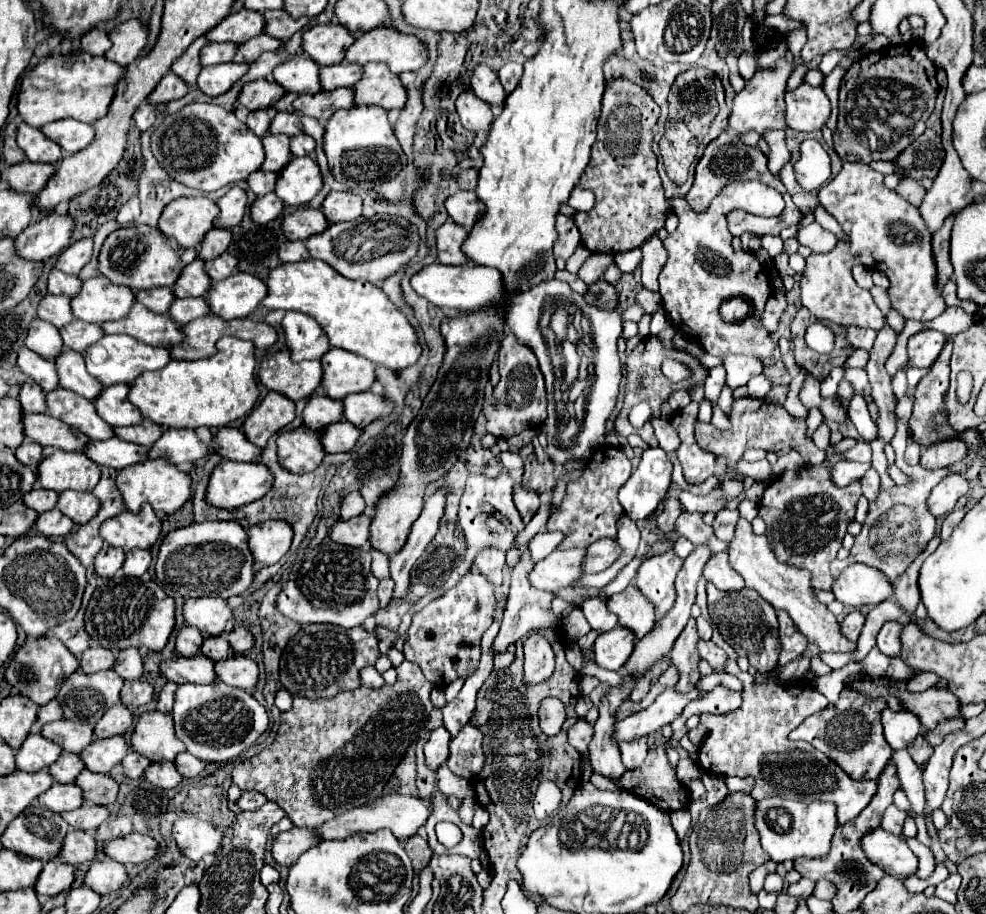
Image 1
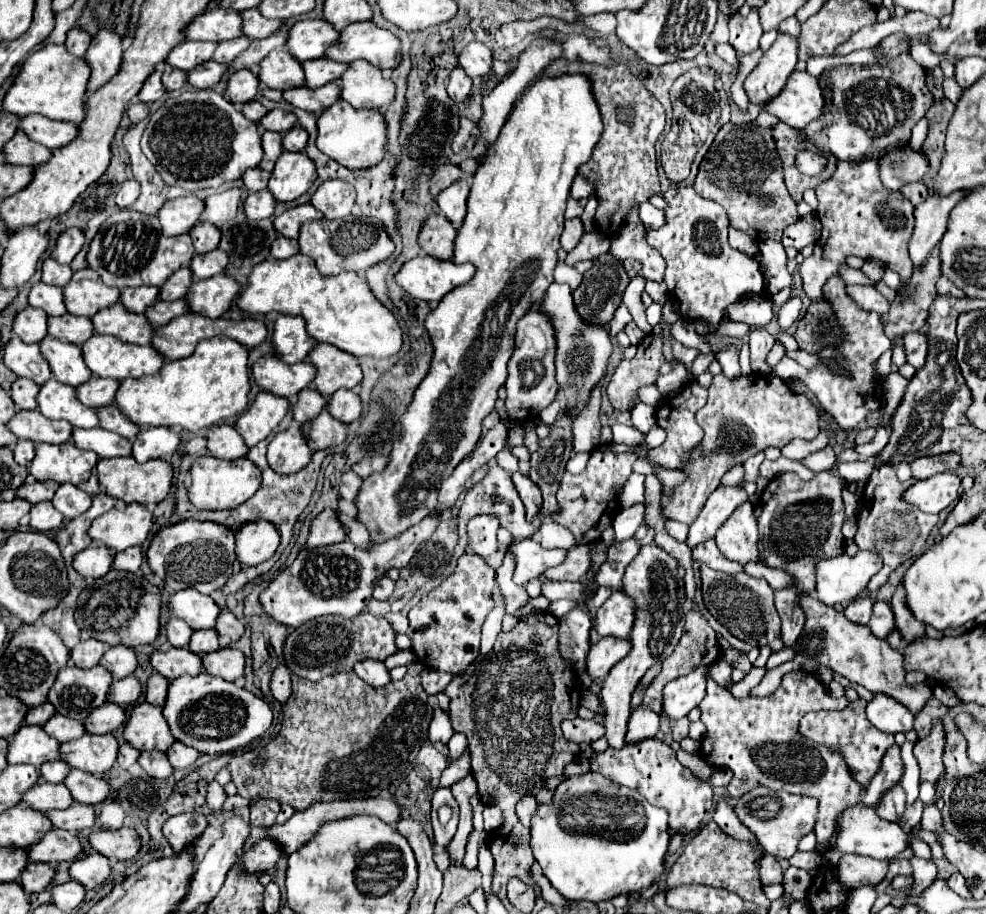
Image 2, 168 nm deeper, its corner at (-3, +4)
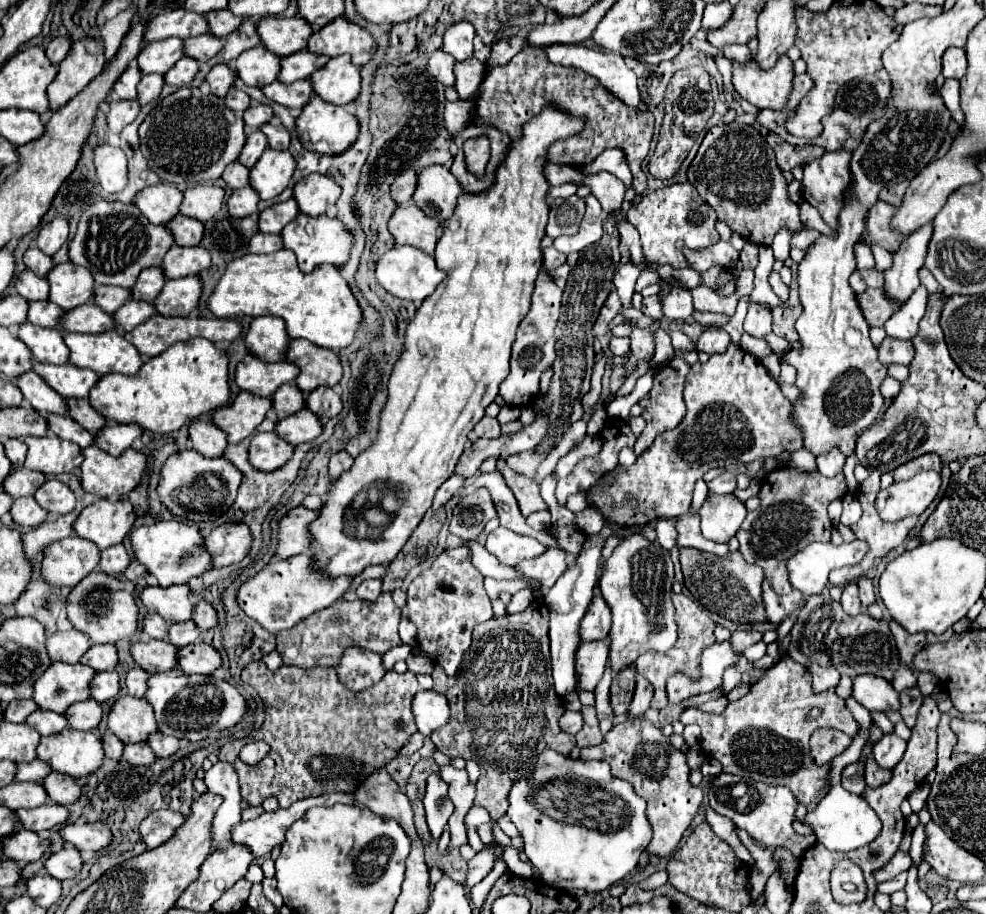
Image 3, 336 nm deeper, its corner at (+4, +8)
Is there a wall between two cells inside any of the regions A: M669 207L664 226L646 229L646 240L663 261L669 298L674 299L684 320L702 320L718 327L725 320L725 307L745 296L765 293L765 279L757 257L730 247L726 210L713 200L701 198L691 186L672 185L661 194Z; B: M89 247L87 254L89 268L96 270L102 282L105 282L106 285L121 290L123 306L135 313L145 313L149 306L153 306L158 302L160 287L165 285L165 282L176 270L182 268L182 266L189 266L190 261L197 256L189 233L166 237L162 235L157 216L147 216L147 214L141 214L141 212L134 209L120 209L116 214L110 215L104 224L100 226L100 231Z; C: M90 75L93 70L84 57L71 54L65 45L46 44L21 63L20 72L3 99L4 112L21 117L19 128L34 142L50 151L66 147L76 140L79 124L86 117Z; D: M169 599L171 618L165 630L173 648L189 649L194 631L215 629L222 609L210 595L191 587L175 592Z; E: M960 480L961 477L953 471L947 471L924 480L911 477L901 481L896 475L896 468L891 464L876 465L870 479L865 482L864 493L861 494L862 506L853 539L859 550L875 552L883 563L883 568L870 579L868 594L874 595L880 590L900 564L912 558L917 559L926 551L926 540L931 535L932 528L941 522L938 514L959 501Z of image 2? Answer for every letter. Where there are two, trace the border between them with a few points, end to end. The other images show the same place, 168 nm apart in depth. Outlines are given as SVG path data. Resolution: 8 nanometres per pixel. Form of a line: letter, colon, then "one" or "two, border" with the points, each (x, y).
A: one
B: two, border (159, 288), (153, 285), (142, 284), (129, 286), (121, 291)
C: two, border (21, 117), (38, 113), (52, 119), (71, 121), (78, 125)
D: two, border (171, 617), (178, 617), (195, 630)
E: two, border (919, 480), (903, 494), (903, 497), (923, 511), (937, 515)

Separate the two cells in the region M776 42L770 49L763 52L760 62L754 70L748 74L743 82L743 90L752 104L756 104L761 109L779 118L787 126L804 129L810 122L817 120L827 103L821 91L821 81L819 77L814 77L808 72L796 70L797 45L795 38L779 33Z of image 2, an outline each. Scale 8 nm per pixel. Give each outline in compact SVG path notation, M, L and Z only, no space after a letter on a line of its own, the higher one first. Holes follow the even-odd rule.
M779 33L776 42L763 52L760 62L743 82L743 90L752 104L761 109L774 101L786 87L790 75L795 72L797 45L795 38Z
M795 69L774 101L765 106L766 112L792 128L804 129L817 120L827 103L821 91L819 77Z

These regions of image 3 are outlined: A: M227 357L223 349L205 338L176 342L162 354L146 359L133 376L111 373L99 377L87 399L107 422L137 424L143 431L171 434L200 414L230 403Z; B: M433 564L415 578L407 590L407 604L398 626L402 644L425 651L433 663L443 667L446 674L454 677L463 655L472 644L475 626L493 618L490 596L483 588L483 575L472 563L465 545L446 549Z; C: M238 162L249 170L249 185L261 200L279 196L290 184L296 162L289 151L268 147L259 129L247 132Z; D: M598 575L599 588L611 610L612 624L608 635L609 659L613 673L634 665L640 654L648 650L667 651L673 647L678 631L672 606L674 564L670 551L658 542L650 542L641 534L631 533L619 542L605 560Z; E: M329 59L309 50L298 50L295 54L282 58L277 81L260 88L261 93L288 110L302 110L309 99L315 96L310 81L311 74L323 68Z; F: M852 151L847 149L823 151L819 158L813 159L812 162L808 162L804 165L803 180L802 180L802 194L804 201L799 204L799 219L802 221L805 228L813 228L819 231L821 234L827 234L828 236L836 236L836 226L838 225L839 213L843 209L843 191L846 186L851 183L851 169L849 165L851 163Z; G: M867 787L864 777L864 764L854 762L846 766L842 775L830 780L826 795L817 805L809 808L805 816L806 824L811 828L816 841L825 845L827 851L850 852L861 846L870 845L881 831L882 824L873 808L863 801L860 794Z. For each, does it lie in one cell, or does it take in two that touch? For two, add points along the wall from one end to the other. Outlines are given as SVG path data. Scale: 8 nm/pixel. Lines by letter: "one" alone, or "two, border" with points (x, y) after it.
A: one
B: two, border (404, 612), (405, 616), (417, 630), (416, 643), (418, 645)
C: two, border (267, 146), (253, 164), (247, 168)
D: one
E: two, border (309, 79), (299, 79), (292, 82), (277, 81)
F: two, border (804, 200), (808, 201), (819, 212), (820, 216), (835, 229)
G: two, border (840, 776), (840, 784), (845, 789), (859, 795)

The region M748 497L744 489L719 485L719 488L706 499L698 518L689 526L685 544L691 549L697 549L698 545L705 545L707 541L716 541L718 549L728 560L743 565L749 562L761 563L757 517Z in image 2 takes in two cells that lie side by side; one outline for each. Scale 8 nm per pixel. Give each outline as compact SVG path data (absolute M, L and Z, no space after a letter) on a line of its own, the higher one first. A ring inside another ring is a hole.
M719 485L719 488L716 488L706 499L702 511L698 513L698 518L689 526L685 544L691 549L697 549L698 545L715 541L718 530L738 506L749 500L748 497L744 489Z
M751 502L742 503L716 533L718 549L728 560L743 565L761 563L759 528L754 510Z

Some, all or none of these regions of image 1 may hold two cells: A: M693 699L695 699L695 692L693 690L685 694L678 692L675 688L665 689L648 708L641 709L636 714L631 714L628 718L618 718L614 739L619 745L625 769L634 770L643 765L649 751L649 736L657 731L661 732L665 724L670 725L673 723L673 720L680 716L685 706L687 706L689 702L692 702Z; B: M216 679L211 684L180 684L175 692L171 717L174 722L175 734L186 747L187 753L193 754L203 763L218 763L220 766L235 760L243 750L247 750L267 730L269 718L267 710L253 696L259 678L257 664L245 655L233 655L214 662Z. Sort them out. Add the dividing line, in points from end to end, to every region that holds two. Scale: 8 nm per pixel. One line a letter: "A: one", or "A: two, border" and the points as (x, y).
A: two, border (648, 737), (641, 736), (636, 740), (624, 740), (617, 743)
B: two, border (216, 679), (218, 678), (228, 685), (245, 689), (252, 694)

